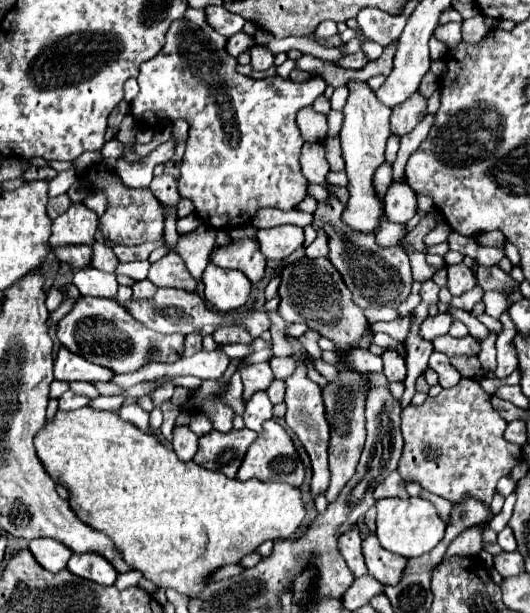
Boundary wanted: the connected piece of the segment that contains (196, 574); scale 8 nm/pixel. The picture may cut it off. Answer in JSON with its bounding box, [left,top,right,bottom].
[35,408,305,596]

